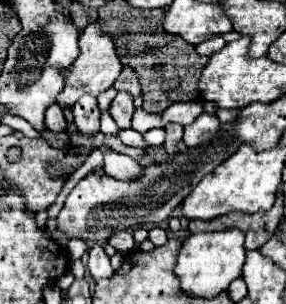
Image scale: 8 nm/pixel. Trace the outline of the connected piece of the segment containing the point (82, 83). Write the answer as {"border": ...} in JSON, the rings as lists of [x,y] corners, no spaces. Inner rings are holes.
{"border":[[[90,23],[86,27],[86,31],[82,33],[80,37],[80,55],[78,59],[68,67],[68,73],[64,73],[64,89],[62,93],[56,97],[56,105],[60,105],[62,109],[72,109],[74,103],[80,99],[80,95],[94,95],[98,97],[102,91],[110,89],[116,81],[116,77],[120,75],[122,71],[122,65],[120,65],[120,59],[116,55],[116,47],[114,47],[114,39],[110,35],[102,35],[100,33],[100,25],[98,23]]]}

